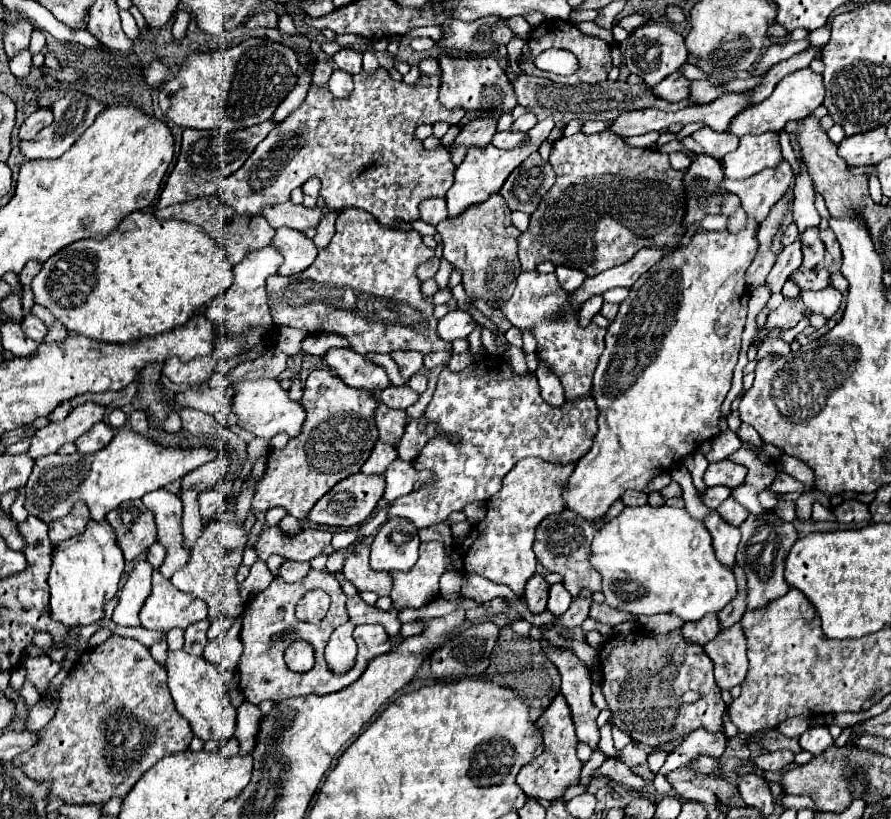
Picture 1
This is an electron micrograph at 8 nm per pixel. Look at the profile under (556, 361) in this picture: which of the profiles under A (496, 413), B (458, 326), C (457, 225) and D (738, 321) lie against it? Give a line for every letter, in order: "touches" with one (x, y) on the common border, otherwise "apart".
A: touches (577, 398)
B: apart
C: touches (511, 293)
D: touches (598, 361)

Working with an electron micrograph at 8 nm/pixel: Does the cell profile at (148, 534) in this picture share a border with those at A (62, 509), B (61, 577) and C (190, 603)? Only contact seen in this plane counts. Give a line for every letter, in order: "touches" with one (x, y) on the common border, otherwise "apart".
A: touches (120, 504)
B: touches (115, 539)
C: apart

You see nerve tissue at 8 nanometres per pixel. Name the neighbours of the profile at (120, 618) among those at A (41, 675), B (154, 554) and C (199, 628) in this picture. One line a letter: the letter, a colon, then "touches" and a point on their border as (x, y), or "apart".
A: apart
B: touches (148, 563)
C: apart

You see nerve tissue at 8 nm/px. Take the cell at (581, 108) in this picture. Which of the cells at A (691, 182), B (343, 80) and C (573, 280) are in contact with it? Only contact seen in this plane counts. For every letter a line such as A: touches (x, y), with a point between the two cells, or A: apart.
A: apart
B: apart
C: apart

